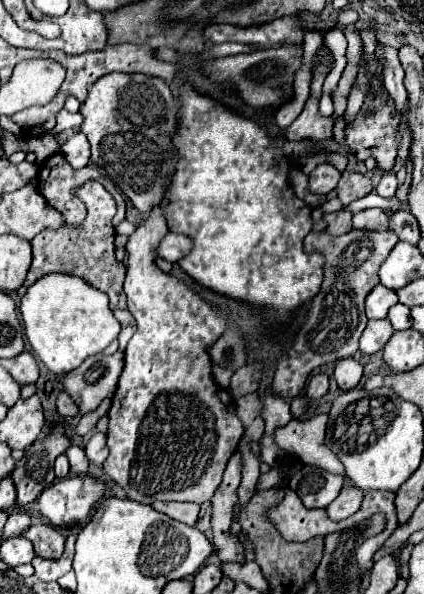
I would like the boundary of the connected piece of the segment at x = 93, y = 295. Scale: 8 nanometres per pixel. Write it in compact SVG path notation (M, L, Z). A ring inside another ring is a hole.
M67 274L43 276L29 286L21 300L21 316L33 352L57 376L65 376L89 356L101 354L121 330L109 307L108 296L81 278Z

